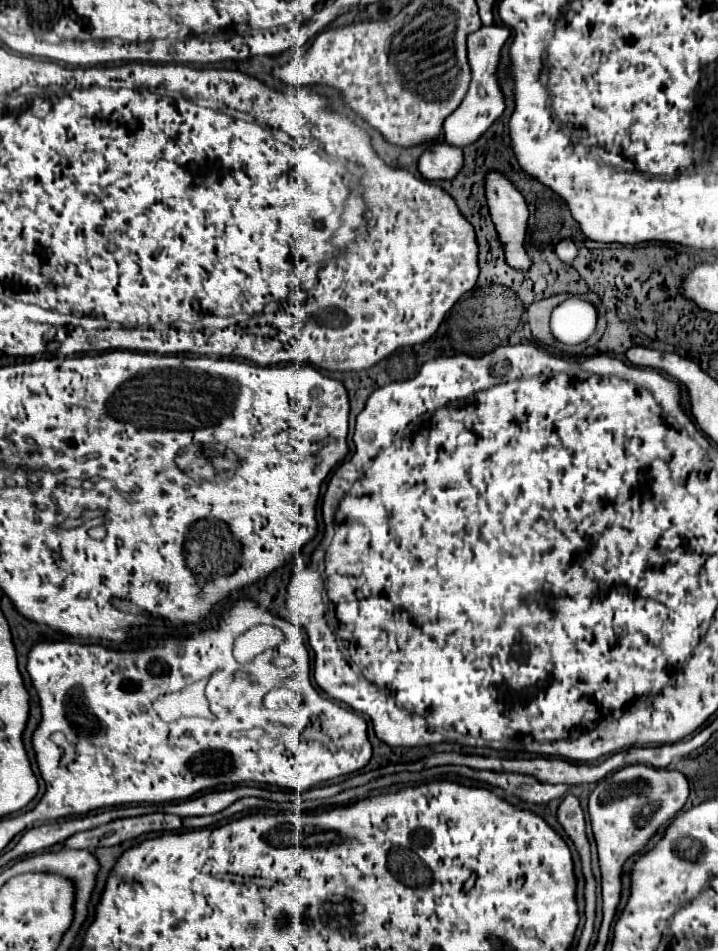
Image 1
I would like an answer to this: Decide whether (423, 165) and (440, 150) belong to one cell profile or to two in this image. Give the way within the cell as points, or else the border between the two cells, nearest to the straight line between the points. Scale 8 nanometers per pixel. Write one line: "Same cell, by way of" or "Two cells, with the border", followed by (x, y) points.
Same cell, by way of (435, 168)

